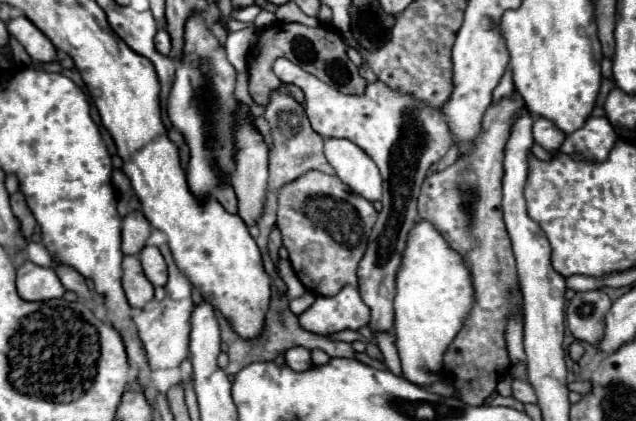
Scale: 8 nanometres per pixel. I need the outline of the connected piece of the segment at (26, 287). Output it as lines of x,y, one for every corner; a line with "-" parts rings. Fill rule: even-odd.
25,260
17,268
17,294
23,300
27,302
51,300
51,298
61,298
63,292
65,288
59,282
55,270
35,266
29,260

